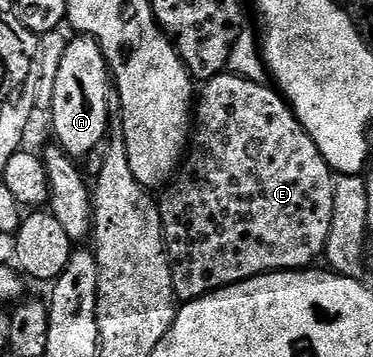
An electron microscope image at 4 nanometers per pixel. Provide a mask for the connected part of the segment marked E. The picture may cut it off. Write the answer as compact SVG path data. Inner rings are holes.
M231 72L217 74L201 87L196 98L196 121L192 126L192 141L188 146L189 153L185 155L176 177L165 187L166 195L158 202L158 211L162 221L162 235L166 238L166 252L170 255L170 271L174 296L179 303L185 304L202 298L205 294L214 294L225 286L255 278L261 274L273 274L275 270L305 270L313 267L317 258L321 259L326 253L328 234L332 227L333 190L335 171L330 169L324 160L320 148L308 136L286 99L277 89L261 82L241 78Z

